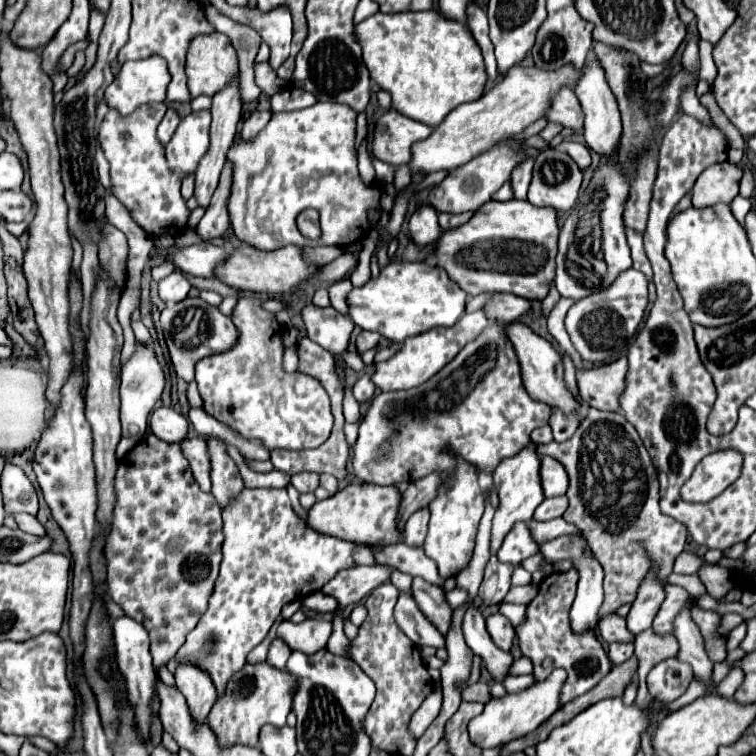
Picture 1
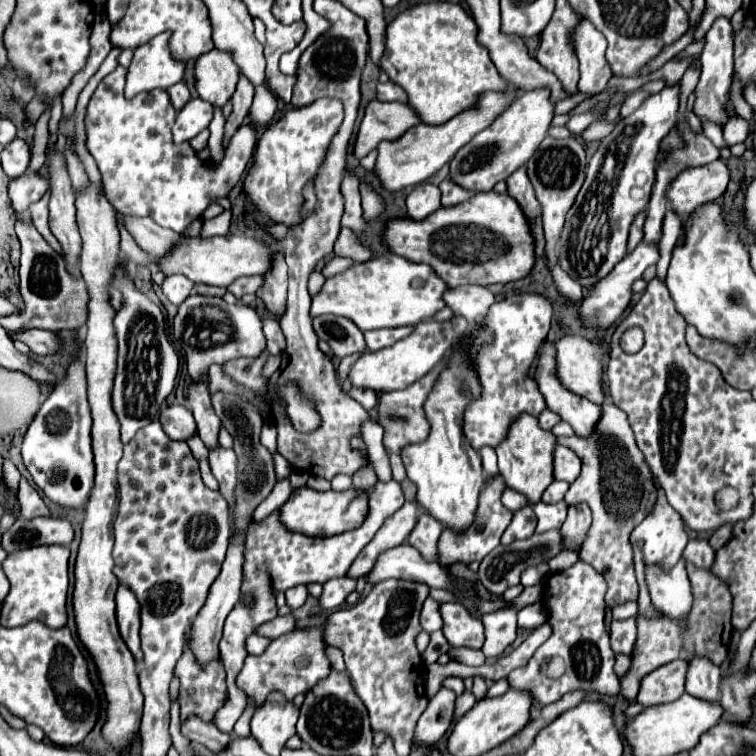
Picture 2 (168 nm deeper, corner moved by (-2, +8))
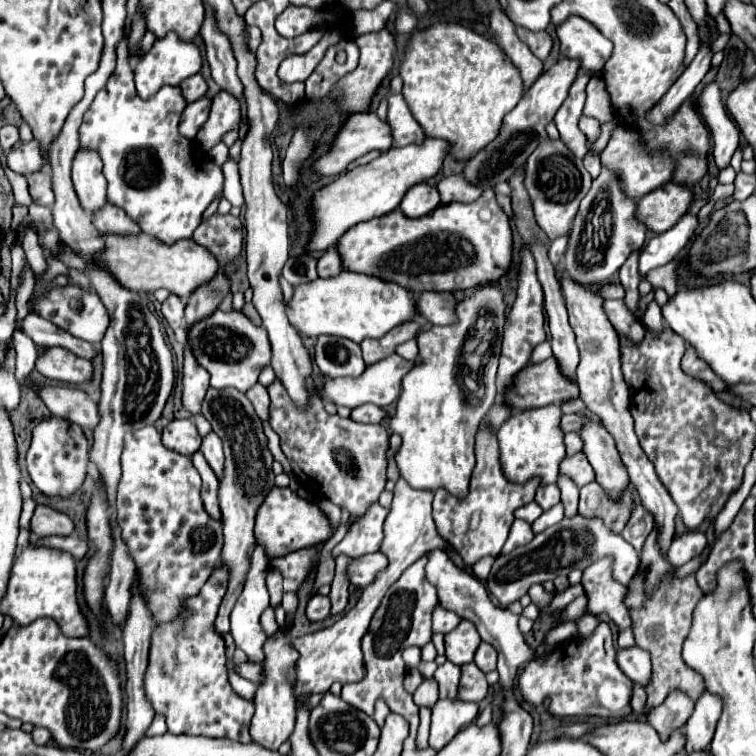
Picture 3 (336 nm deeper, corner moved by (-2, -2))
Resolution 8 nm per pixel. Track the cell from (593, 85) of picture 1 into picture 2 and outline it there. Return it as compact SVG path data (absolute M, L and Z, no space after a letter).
M583 19L577 27L577 33L573 33L573 45L581 63L581 79L577 85L579 93L595 95L605 91L609 79L613 77L605 59L605 37L601 37L601 33L597 33L597 29L593 29L593 25Z

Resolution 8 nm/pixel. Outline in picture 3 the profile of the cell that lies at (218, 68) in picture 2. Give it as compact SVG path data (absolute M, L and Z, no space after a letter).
M219 91L213 97L211 115L205 125L197 131L197 143L203 151L211 151L225 133L239 129L241 123L241 103L227 91Z

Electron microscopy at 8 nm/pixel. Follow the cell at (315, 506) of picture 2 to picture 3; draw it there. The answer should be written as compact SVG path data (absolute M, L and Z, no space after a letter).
M273 487L267 493L265 501L259 505L253 531L255 531L257 545L261 545L265 549L265 555L269 559L283 557L297 549L317 545L321 541L327 541L335 533L333 527L329 525L327 517L321 513L321 509L315 503L309 503L309 501L297 497L291 489L281 489L281 487Z

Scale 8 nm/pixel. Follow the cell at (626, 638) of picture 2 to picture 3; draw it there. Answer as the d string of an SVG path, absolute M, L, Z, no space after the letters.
M631 647L631 649L619 649L617 651L617 663L621 671L633 681L643 687L649 685L651 679L651 661L649 653L641 647Z

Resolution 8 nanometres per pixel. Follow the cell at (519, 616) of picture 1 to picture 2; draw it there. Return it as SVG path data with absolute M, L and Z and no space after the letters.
M535 603L535 605L529 605L525 609L519 611L519 627L525 627L525 629L535 629L539 625L543 625L547 621L547 613L543 609L541 603Z

